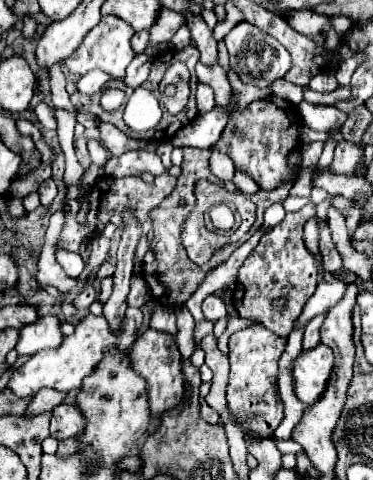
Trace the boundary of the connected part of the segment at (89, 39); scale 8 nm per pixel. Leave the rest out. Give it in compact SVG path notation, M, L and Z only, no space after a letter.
M102 16L100 24L86 36L82 46L66 60L66 66L70 72L74 72L78 76L84 76L88 70L100 68L114 78L122 78L126 74L126 66L136 56L130 46L132 36L134 36L134 28L128 22L122 22L120 18L114 18L114 16Z

